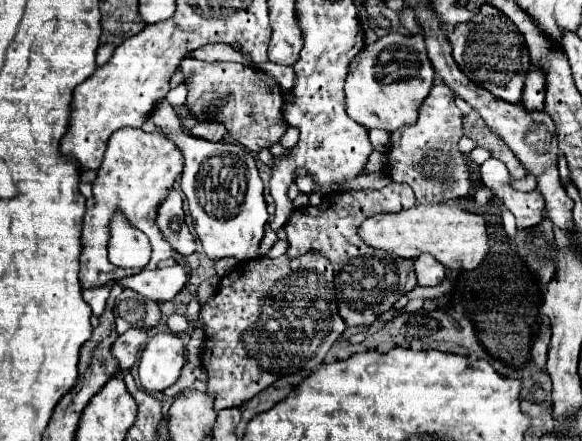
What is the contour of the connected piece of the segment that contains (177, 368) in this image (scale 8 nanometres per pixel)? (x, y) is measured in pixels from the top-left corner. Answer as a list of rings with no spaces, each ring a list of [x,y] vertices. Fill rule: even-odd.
[[[155,334],[139,360],[139,382],[143,390],[163,392],[173,386],[185,366],[185,344],[183,340],[169,334]]]

